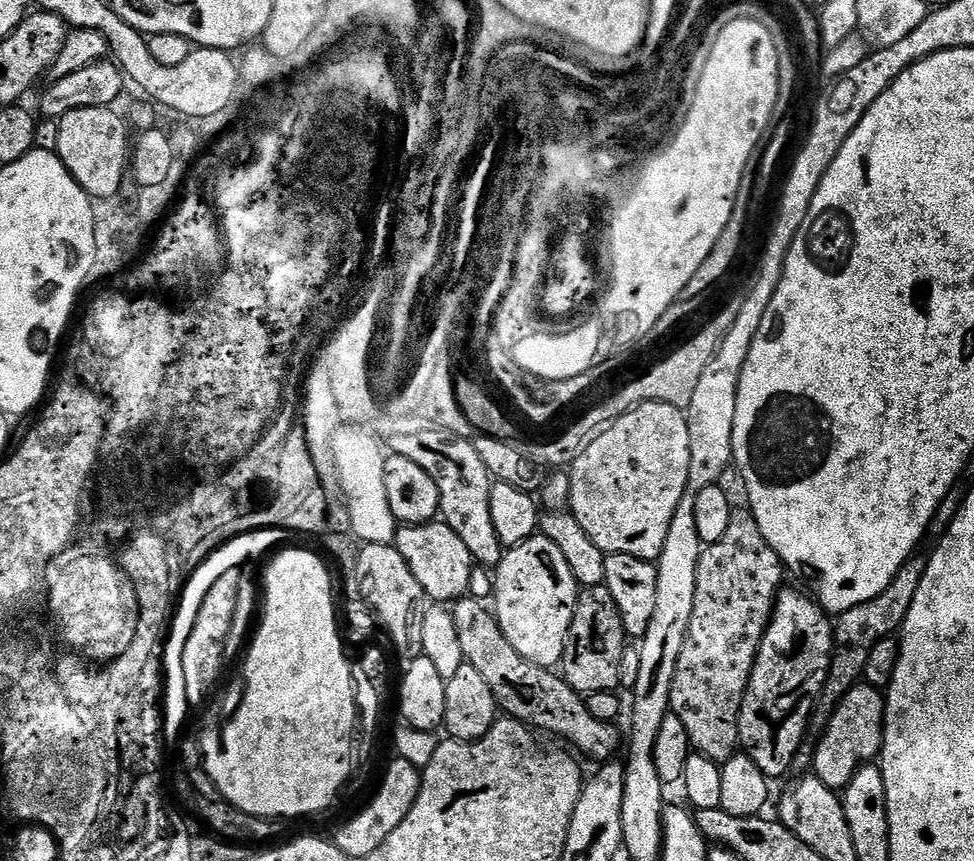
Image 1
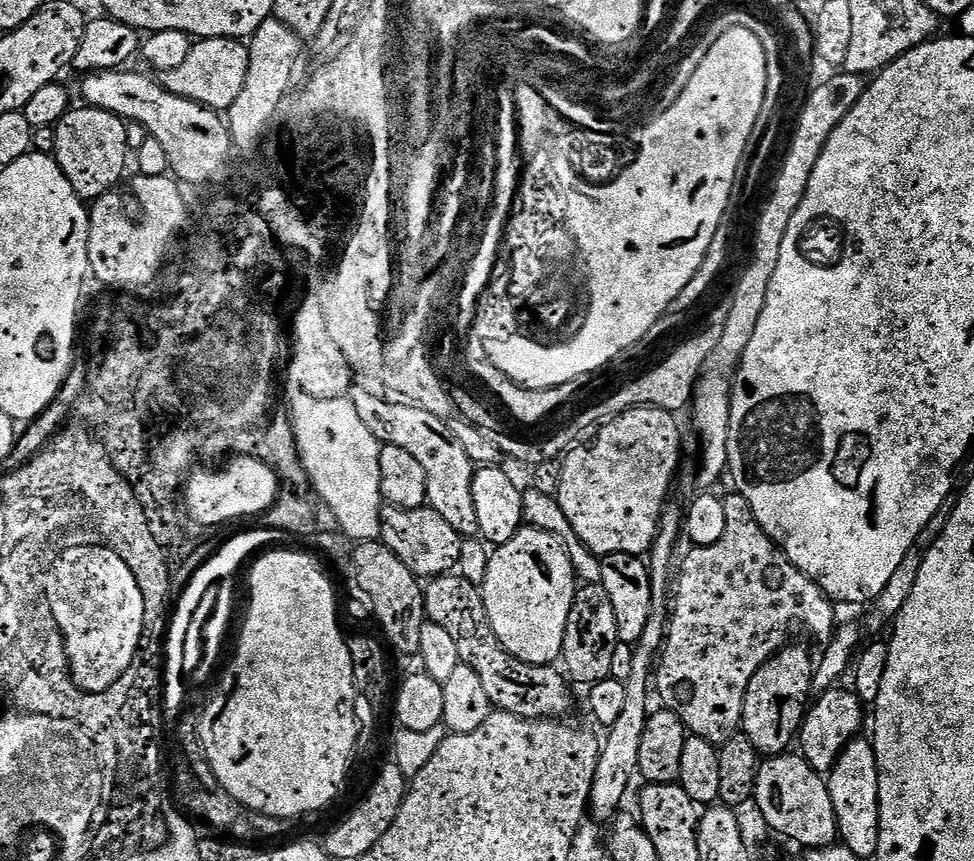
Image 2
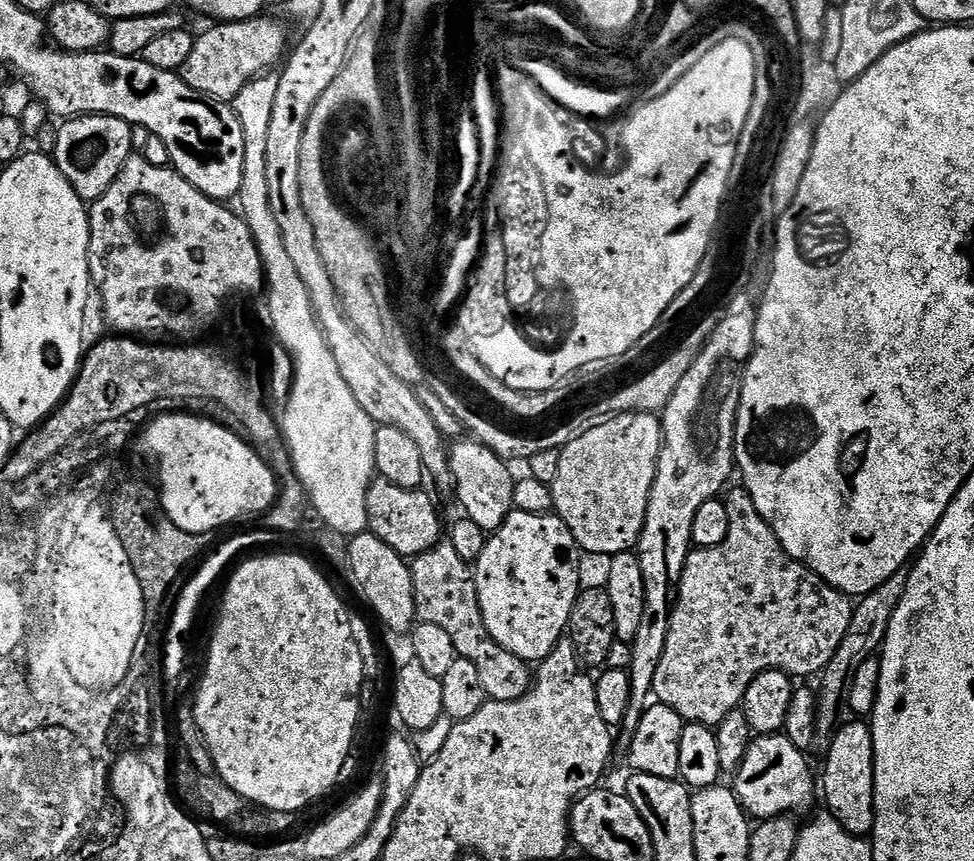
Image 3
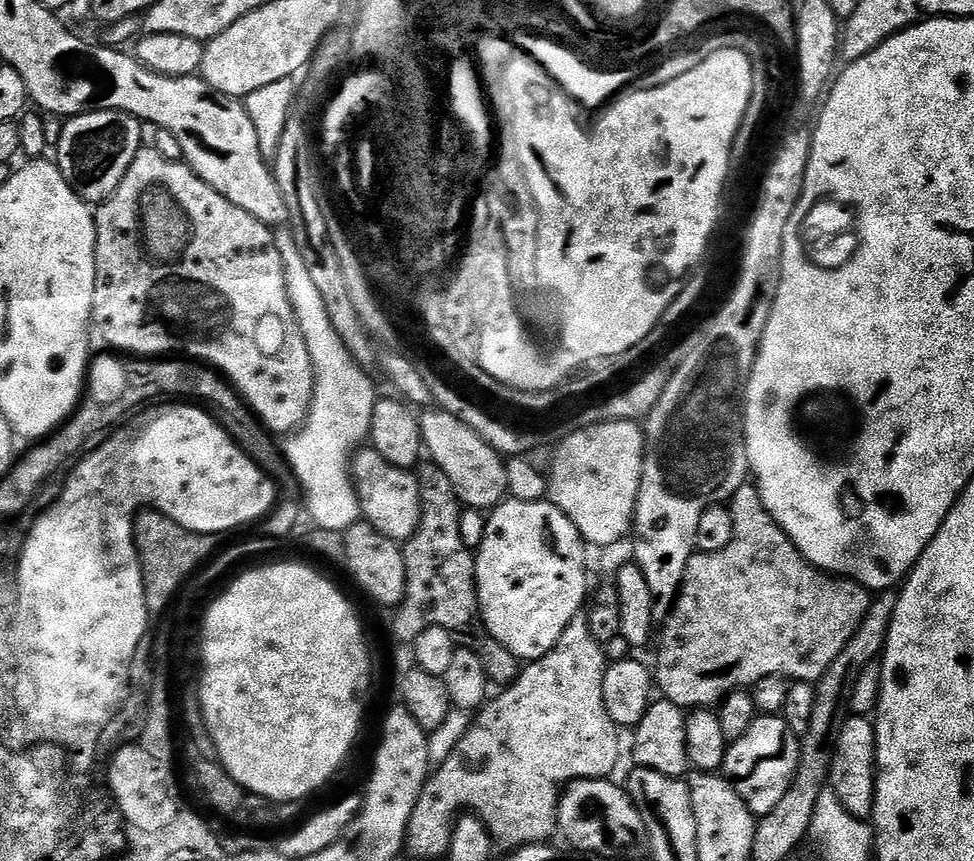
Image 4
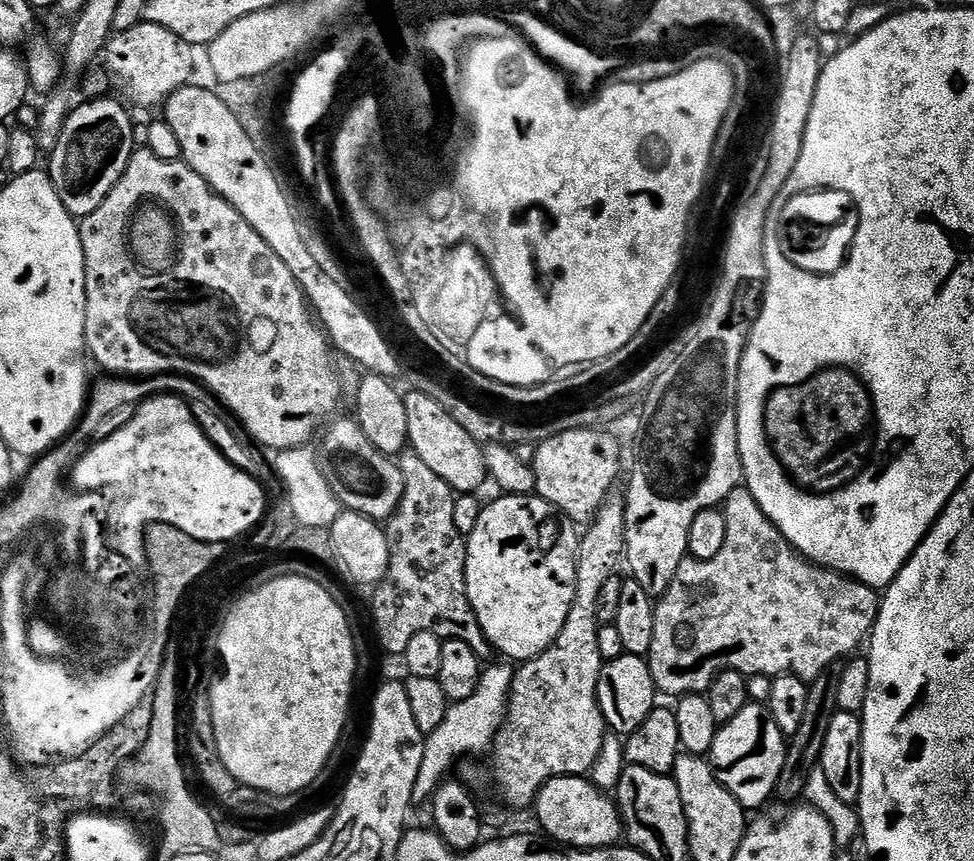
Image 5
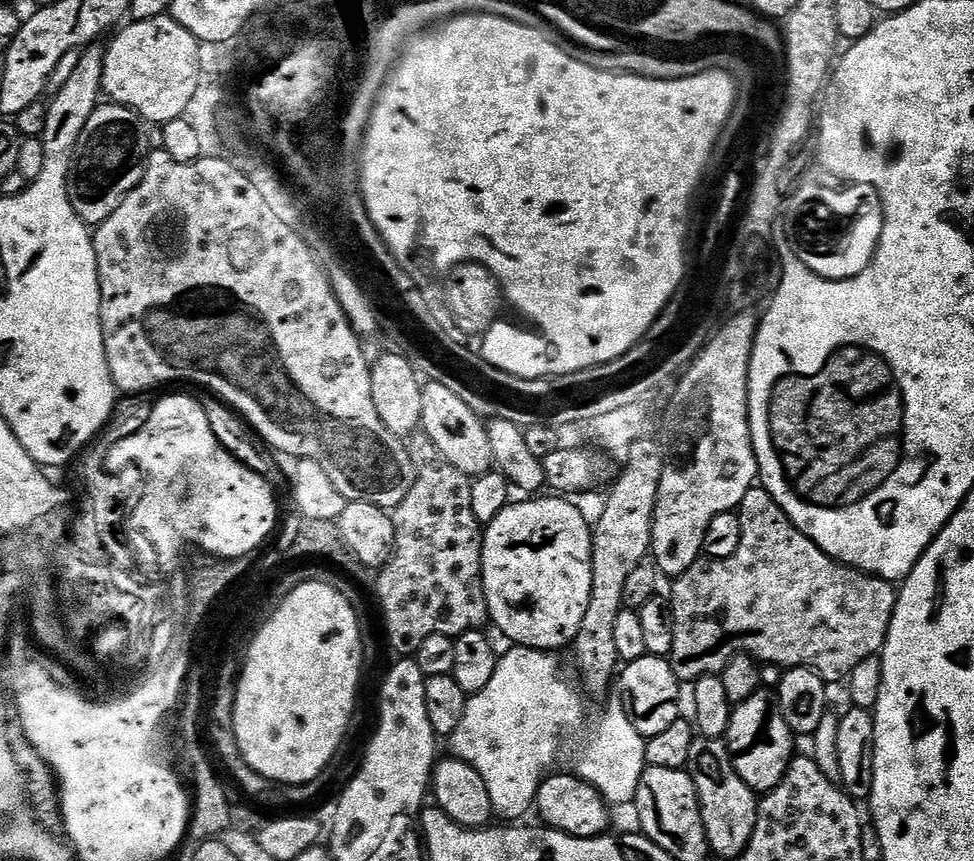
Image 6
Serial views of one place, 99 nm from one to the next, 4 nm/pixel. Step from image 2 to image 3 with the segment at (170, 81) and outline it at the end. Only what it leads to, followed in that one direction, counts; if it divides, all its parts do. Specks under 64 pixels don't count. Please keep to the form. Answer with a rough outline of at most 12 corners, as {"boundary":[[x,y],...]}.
{"boundary":[[279,19],[220,22],[179,76],[232,102],[289,51]]}

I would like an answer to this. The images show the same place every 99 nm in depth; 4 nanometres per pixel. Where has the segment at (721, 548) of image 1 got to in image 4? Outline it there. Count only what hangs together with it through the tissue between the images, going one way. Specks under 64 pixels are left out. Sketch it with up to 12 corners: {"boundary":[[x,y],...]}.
{"boundary":[[755,483],[688,560],[654,664],[708,710],[817,682],[873,597],[823,572]]}

